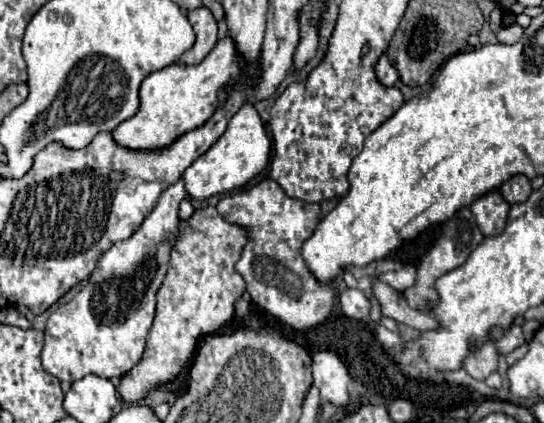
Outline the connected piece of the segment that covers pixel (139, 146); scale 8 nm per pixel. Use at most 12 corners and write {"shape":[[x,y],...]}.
{"shape":[[231,38],[199,66],[149,74],[139,112],[113,130],[161,150],[203,126],[217,92],[241,82]]}

